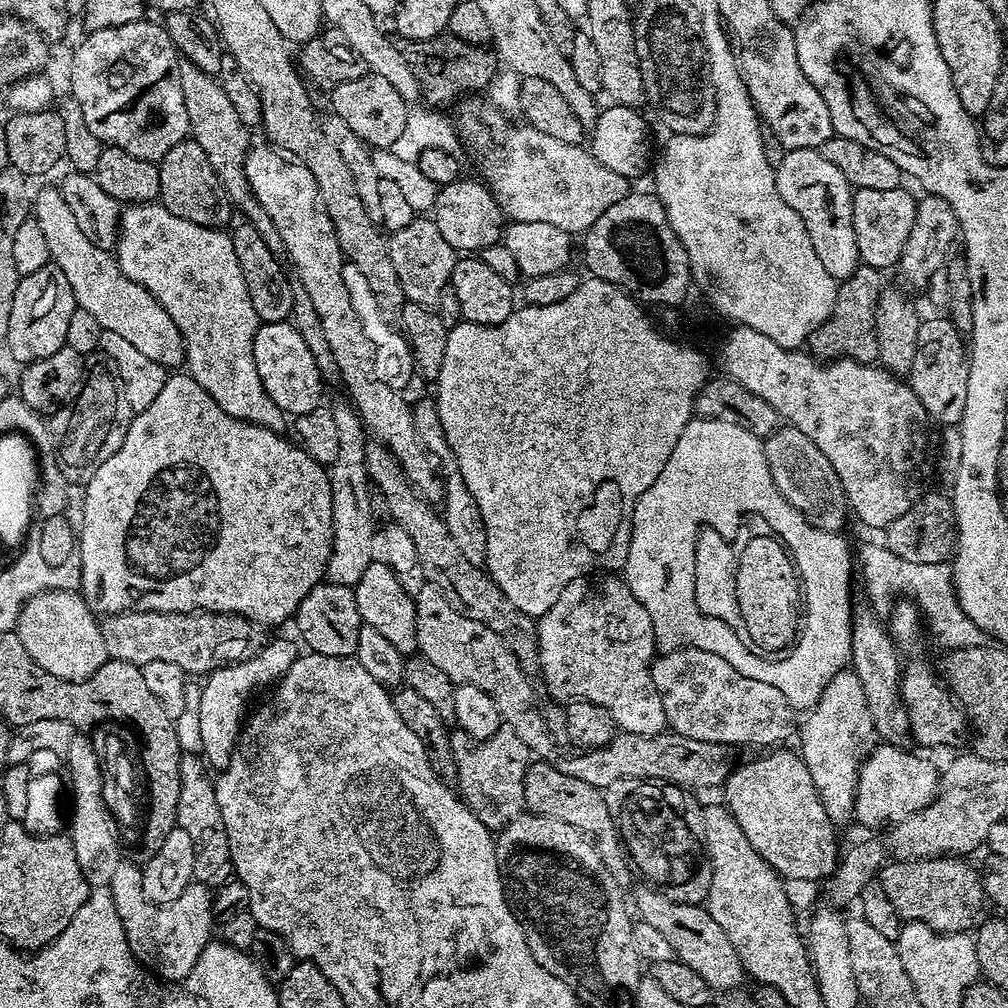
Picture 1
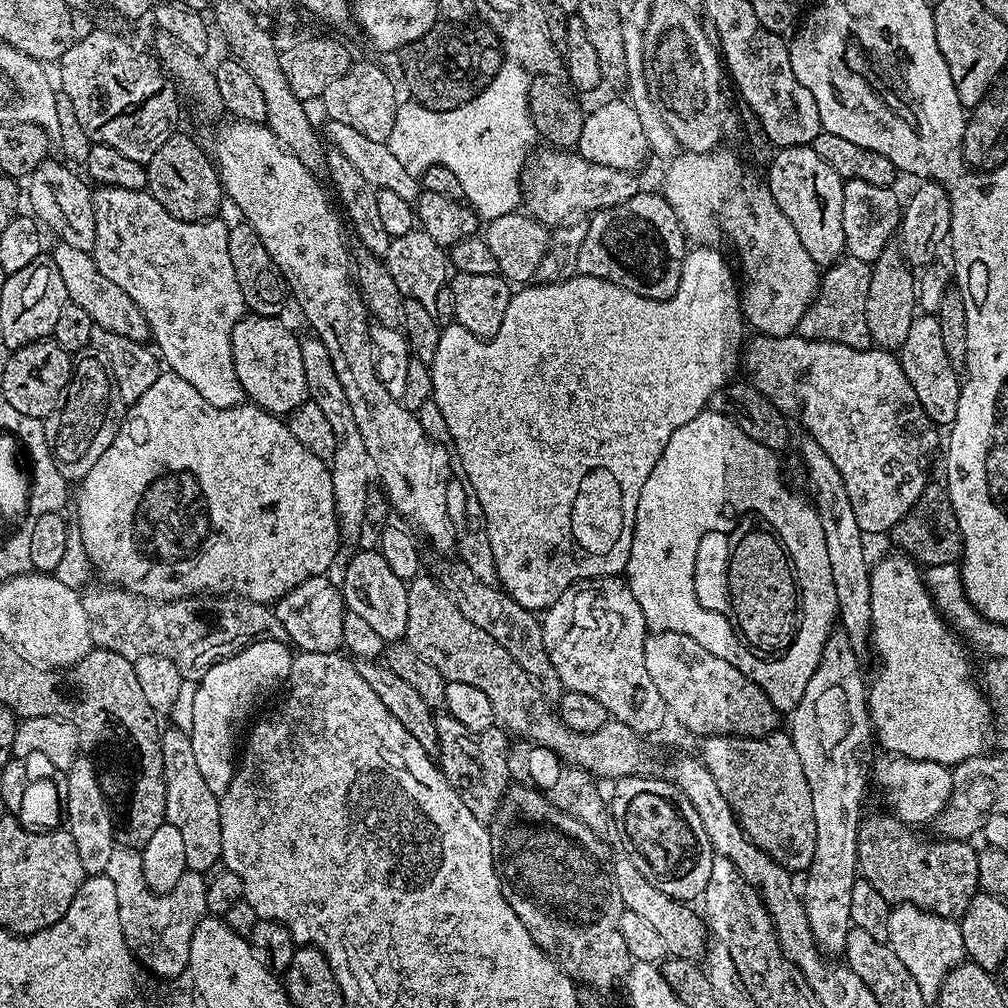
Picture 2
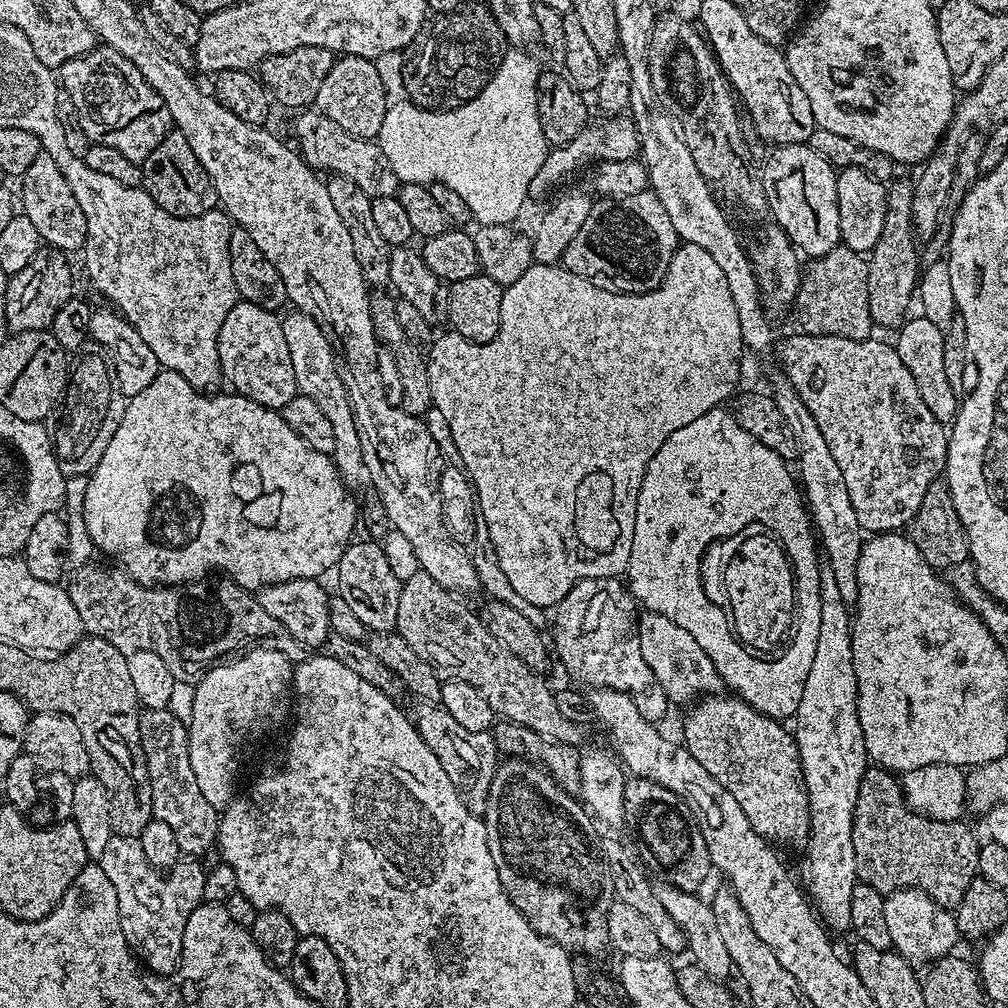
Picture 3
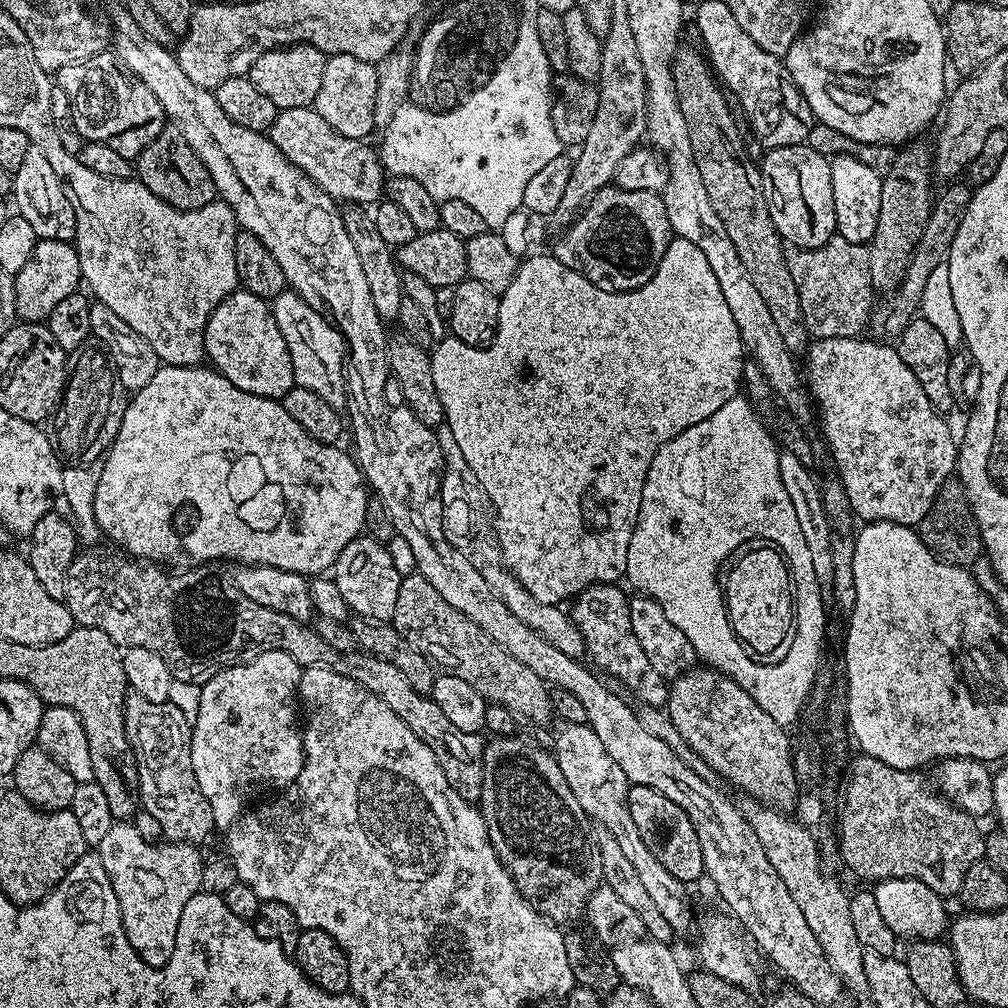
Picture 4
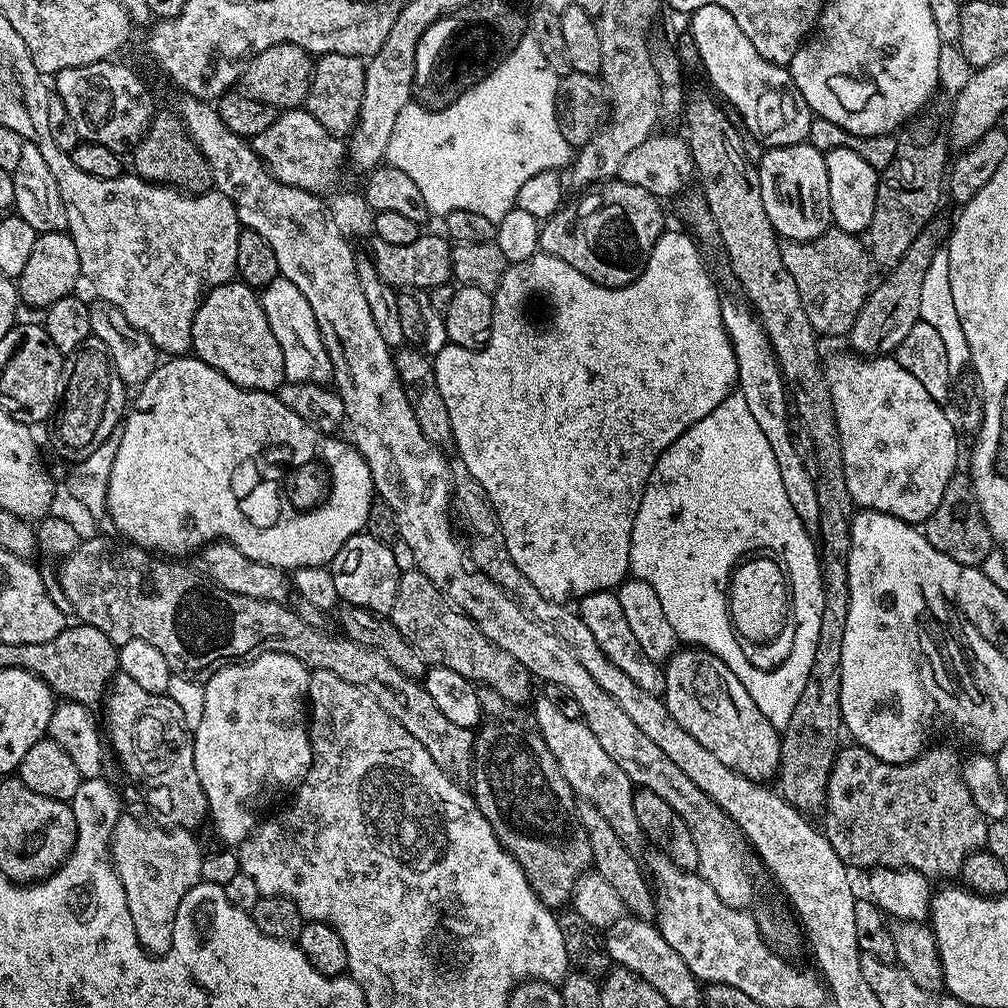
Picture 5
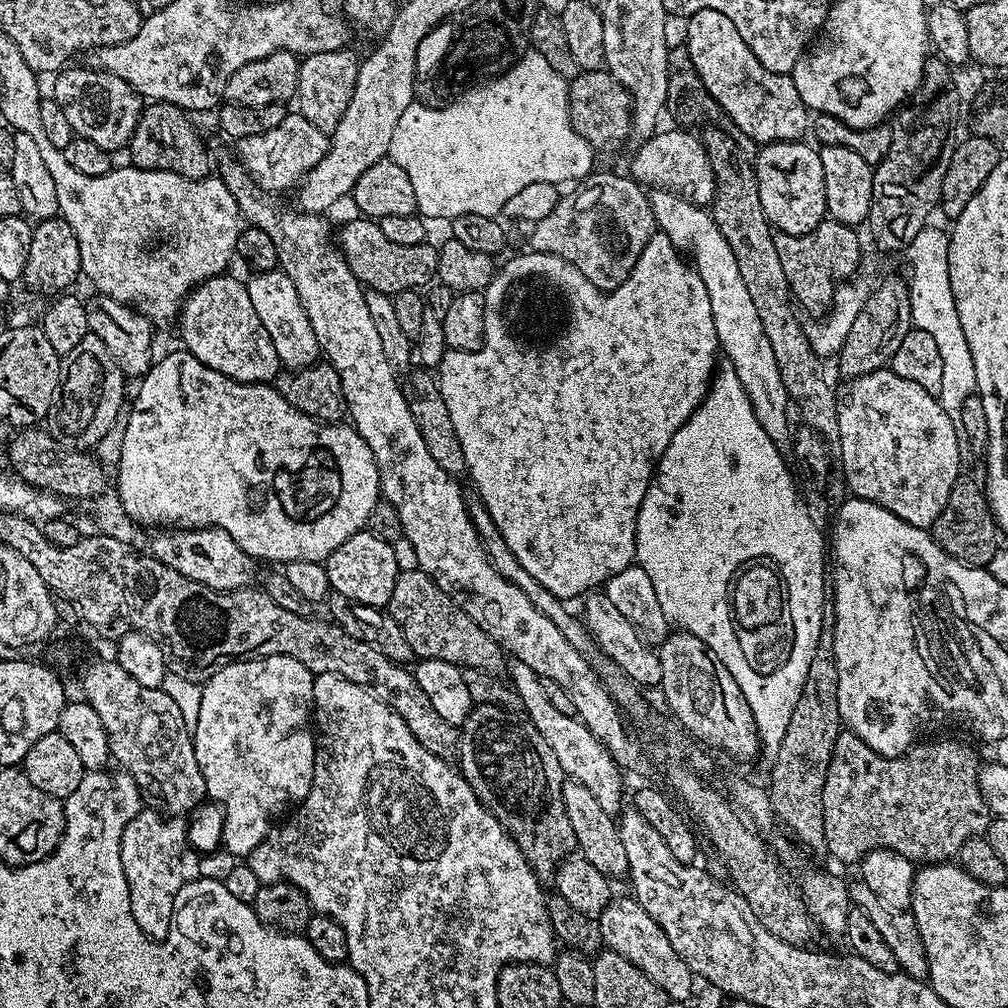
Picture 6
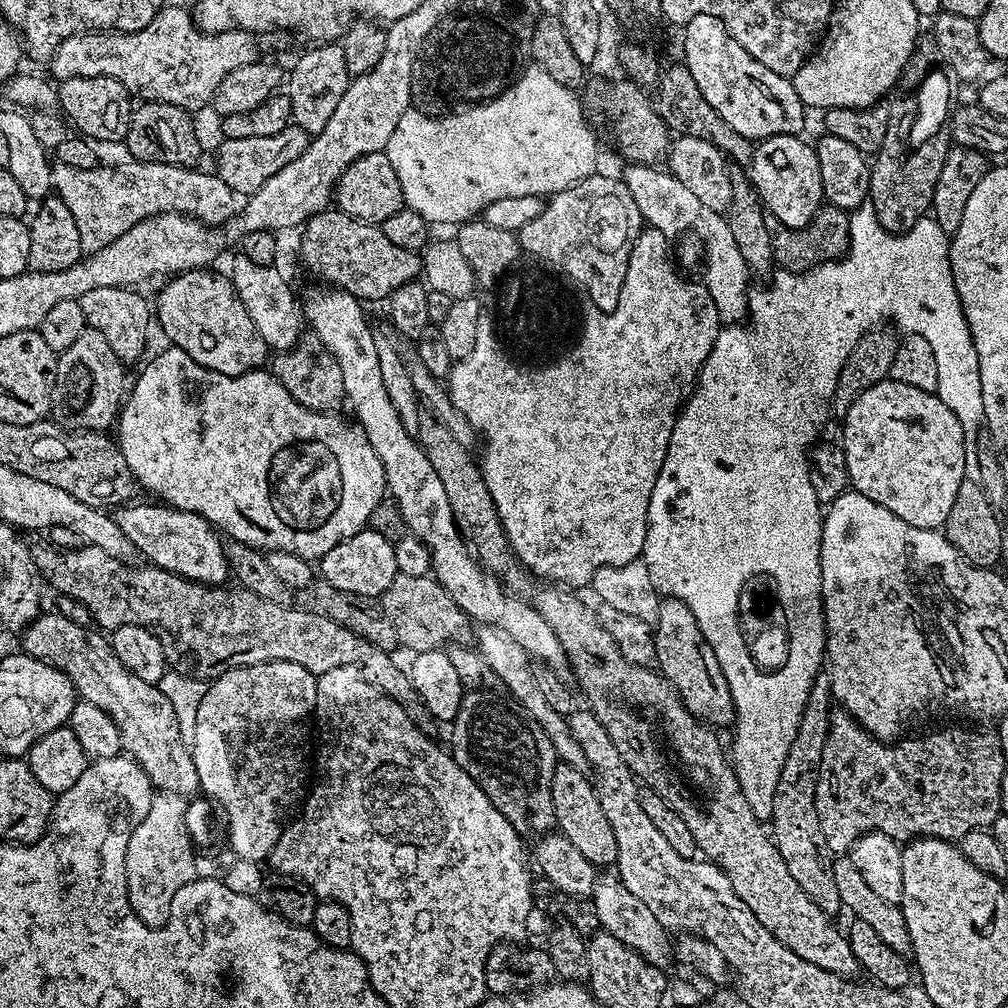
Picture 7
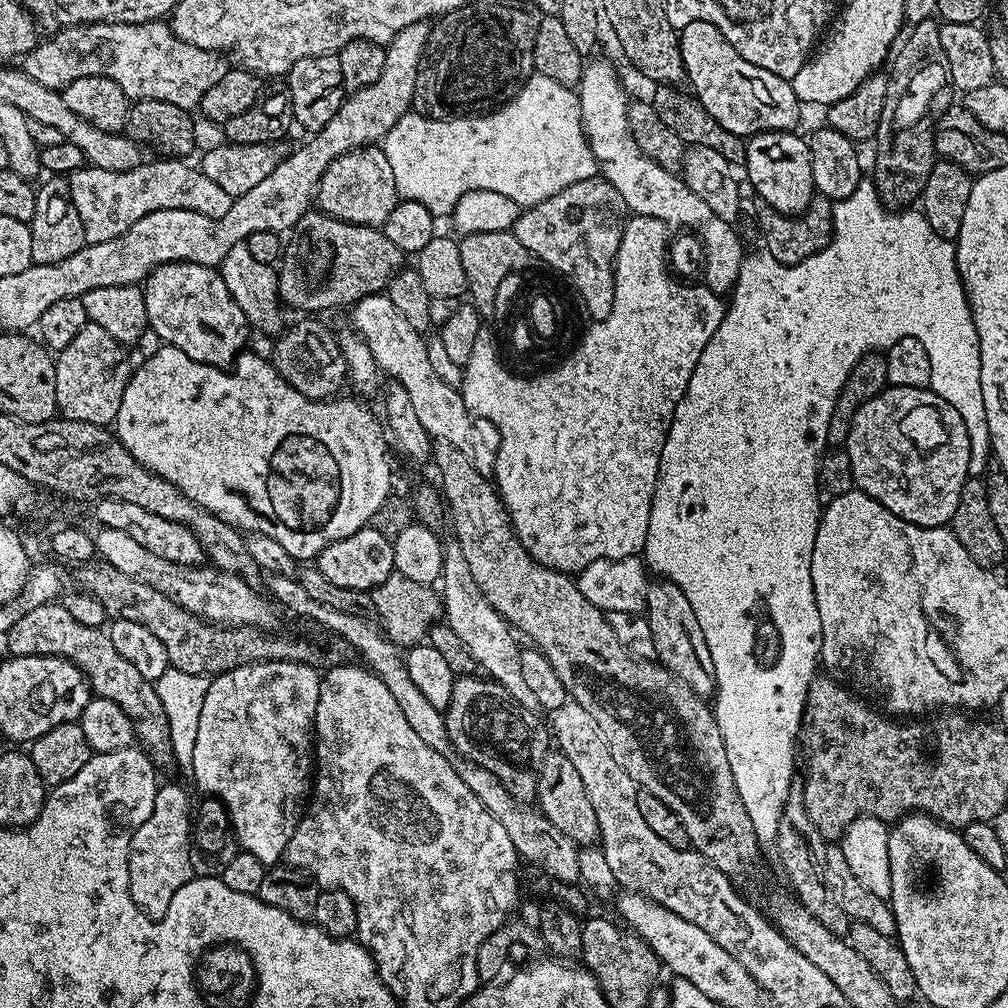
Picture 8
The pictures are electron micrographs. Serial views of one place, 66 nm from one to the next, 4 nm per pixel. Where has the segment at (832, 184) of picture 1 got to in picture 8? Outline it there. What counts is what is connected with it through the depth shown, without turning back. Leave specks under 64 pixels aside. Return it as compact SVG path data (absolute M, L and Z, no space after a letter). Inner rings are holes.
M795 131L758 132L747 141L746 162L743 167L748 171L753 193L764 199L775 211L787 214L801 214L810 206L813 196L817 195L814 186L814 170L810 170L810 150L808 141Z

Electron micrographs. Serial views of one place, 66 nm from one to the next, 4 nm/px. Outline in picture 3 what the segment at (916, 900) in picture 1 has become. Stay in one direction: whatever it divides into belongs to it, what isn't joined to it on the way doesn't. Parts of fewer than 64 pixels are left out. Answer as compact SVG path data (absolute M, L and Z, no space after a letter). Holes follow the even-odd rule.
M869 766L858 786L858 802L854 806L852 826L854 862L861 884L874 886L882 893L896 892L900 888L917 888L925 892L938 906L955 910L962 902L962 894L970 890L970 882L978 876L978 854L981 841L960 820L932 820L909 809L904 800L901 781L887 768Z

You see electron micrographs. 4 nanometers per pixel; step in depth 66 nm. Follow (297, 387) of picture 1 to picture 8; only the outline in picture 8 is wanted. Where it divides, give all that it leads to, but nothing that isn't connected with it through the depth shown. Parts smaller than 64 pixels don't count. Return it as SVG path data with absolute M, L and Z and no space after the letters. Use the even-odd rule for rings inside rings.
M183 260L158 266L143 281L148 327L169 348L182 350L194 362L213 364L216 368L231 365L245 351L250 333L246 314L234 302L226 282L216 268Z

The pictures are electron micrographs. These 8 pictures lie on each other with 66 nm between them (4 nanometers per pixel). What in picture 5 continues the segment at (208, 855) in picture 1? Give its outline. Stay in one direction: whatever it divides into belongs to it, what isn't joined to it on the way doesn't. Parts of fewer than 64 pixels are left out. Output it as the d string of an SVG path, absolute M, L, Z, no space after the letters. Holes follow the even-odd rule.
M123 674L113 676L111 685L102 701L108 715L106 736L112 739L112 748L128 776L140 787L142 800L154 813L155 823L169 829L196 830L209 819L208 799L198 782L194 770L193 733L178 710L178 702L168 695L150 694L142 690L134 678Z

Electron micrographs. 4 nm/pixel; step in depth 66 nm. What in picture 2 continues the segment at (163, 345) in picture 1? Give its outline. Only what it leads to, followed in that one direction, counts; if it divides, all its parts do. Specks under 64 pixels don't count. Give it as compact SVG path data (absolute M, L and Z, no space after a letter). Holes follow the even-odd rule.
M61 242L56 246L57 248L50 252L50 259L58 266L58 274L62 274L62 282L66 282L69 301L82 306L82 310L90 314L95 327L122 334L131 340L147 341L150 333L142 310L138 310L130 294L126 294L120 286L114 286L114 282L110 282L110 278L106 278L106 274L98 270L98 266L92 261L91 251L75 249L74 246Z

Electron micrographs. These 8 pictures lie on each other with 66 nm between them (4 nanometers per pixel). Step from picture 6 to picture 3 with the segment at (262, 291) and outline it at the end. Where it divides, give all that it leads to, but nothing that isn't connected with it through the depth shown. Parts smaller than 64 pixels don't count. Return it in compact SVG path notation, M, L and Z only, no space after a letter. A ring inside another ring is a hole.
M289 311L289 316L283 317L286 346L290 349L290 362L294 362L294 378L296 391L299 395L311 400L326 413L330 426L334 429L334 450L331 458L340 471L344 485L350 490L356 490L360 483L368 480L366 462L362 458L362 438L358 438L358 426L354 418L354 410L350 402L350 394L342 382L342 374L338 370L336 351L326 338L322 326L314 322L305 312Z

